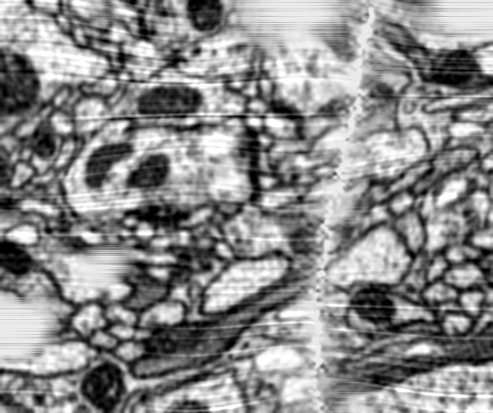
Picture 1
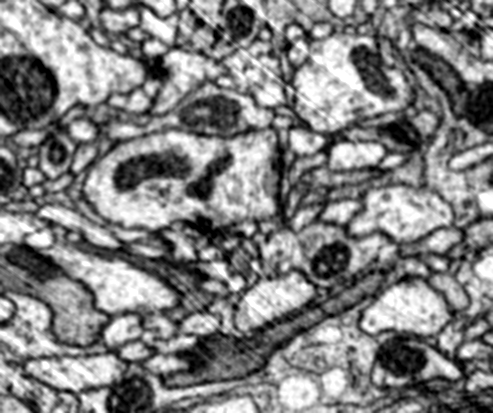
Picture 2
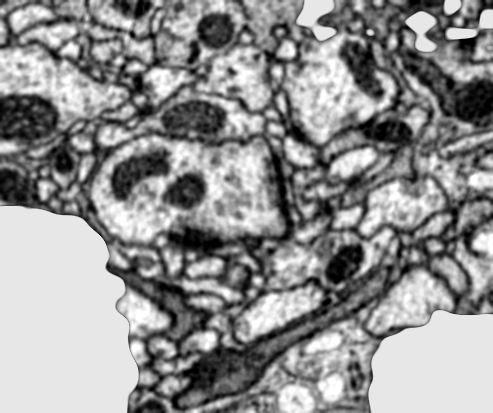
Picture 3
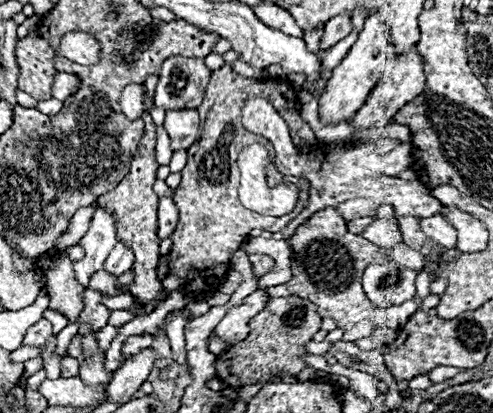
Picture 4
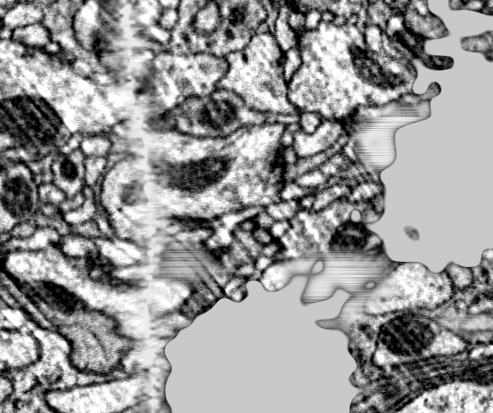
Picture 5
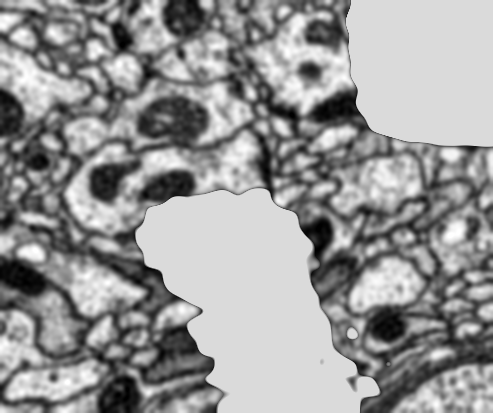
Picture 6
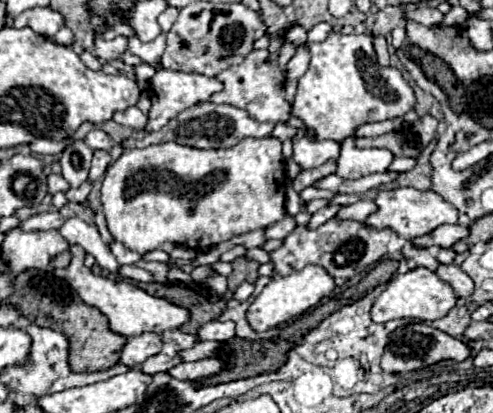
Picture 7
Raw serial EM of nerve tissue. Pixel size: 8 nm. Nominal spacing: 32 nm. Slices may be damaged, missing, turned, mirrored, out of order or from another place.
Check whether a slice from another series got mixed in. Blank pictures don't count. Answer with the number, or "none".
4

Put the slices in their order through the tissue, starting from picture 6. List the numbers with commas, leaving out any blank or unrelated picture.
6, 1, 3, 2, 7, 5

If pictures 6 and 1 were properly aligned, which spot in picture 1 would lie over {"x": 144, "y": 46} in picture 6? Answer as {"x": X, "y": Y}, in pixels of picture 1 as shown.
{"x": 166, "y": 38}

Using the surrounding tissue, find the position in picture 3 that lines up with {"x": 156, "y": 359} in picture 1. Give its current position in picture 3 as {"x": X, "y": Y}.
{"x": 195, "y": 390}

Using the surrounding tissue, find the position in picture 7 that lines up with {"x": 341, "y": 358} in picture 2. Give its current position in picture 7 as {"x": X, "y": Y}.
{"x": 352, "y": 350}

